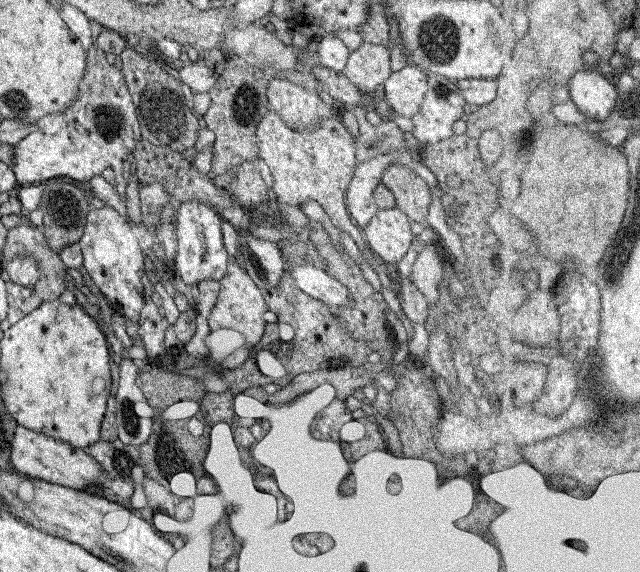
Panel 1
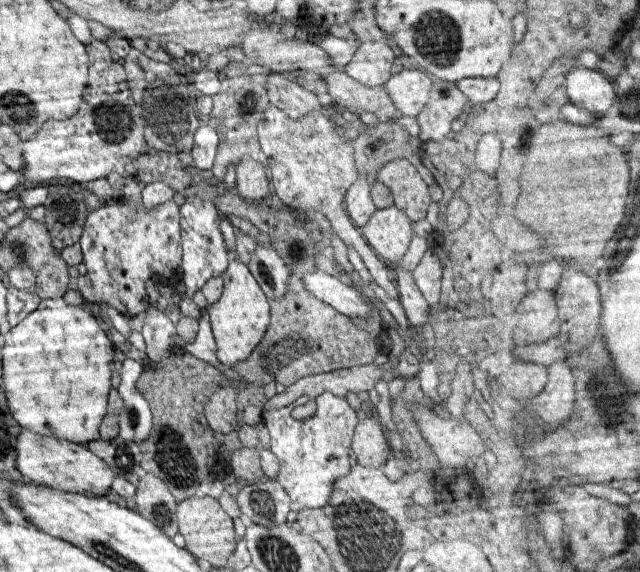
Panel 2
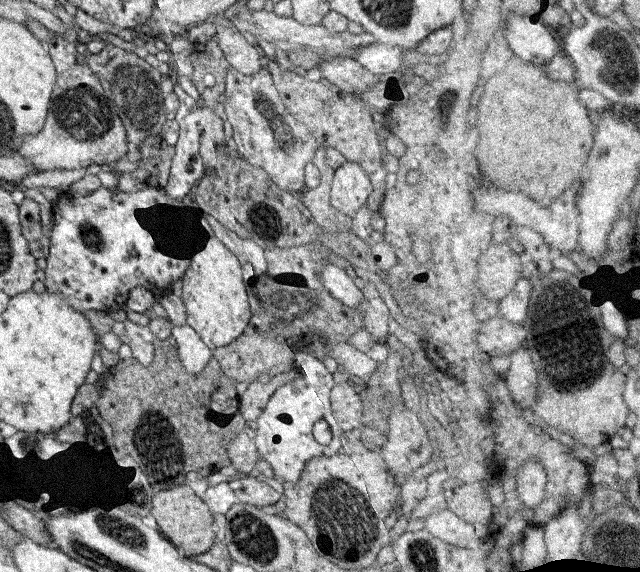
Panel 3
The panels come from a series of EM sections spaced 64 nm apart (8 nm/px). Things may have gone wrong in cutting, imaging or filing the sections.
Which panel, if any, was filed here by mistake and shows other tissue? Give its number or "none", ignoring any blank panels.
none

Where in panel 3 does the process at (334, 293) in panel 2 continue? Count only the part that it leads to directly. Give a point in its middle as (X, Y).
(334, 278)

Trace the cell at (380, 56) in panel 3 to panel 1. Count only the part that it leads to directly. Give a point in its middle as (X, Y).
(405, 90)

